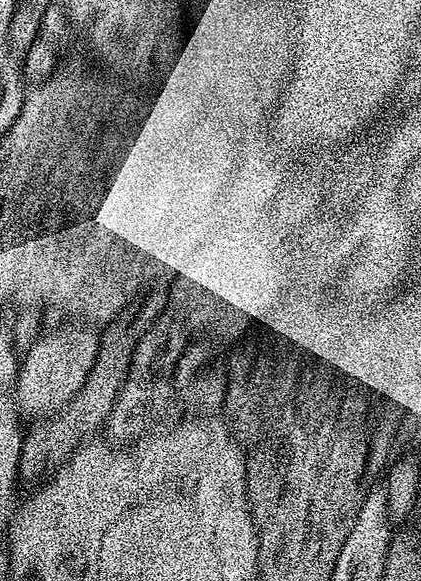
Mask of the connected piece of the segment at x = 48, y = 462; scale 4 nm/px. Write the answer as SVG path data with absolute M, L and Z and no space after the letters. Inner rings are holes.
M152 285L147 289L139 291L133 299L130 300L120 311L110 320L109 323L103 324L102 330L99 332L100 344L98 345L98 357L94 361L94 369L90 369L90 373L86 373L86 381L82 381L82 389L78 389L78 393L74 393L74 397L70 397L70 401L66 401L66 405L62 405L62 409L58 409L58 413L48 415L45 419L37 419L31 424L32 428L23 432L20 441L20 474L19 478L24 479L31 485L39 485L49 477L56 474L56 471L62 464L66 462L77 449L84 446L93 438L92 435L96 430L103 428L108 422L110 413L114 409L114 401L118 401L120 390L124 388L130 376L133 374L132 358L134 357L134 349L138 349L138 341L142 341L142 337L146 333L146 329L150 329L150 325L154 325L154 321L158 321L165 314L169 303L170 295L160 288L160 285Z

